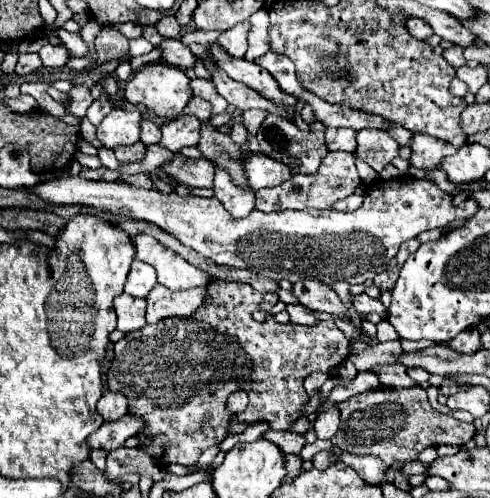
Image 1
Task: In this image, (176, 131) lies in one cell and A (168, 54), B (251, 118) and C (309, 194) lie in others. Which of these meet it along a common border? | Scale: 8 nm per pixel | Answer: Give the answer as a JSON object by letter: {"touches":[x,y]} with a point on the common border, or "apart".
{"A":"apart","B":"apart","C":"apart"}

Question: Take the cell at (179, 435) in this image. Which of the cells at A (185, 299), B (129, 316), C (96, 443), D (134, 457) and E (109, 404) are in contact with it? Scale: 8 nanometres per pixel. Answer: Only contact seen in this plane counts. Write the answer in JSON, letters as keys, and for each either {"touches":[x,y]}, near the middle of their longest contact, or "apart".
{"A":{"touches":[183,316]},"B":{"touches":[136,329]},"C":{"touches":[137,419]},"D":{"touches":[151,457]},"E":{"touches":[119,393]}}

